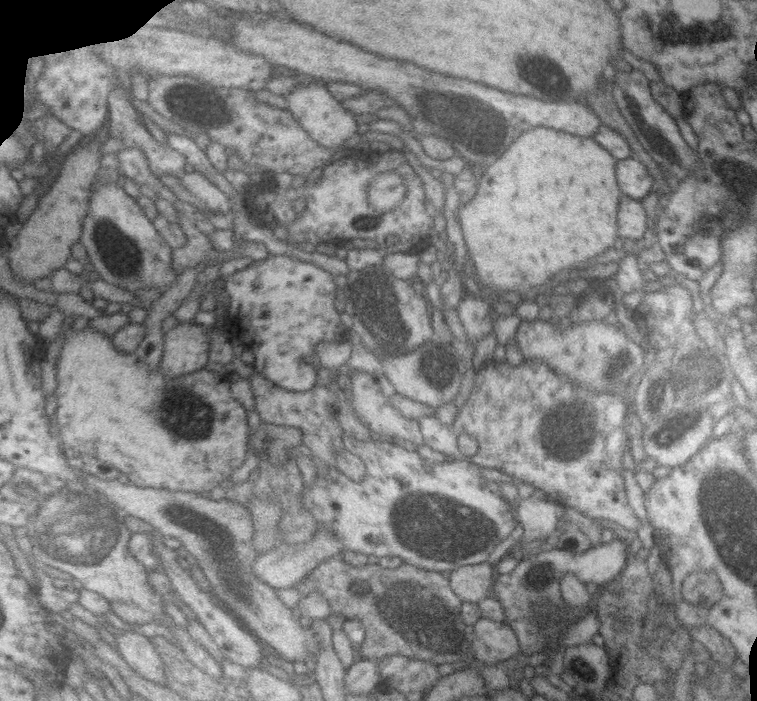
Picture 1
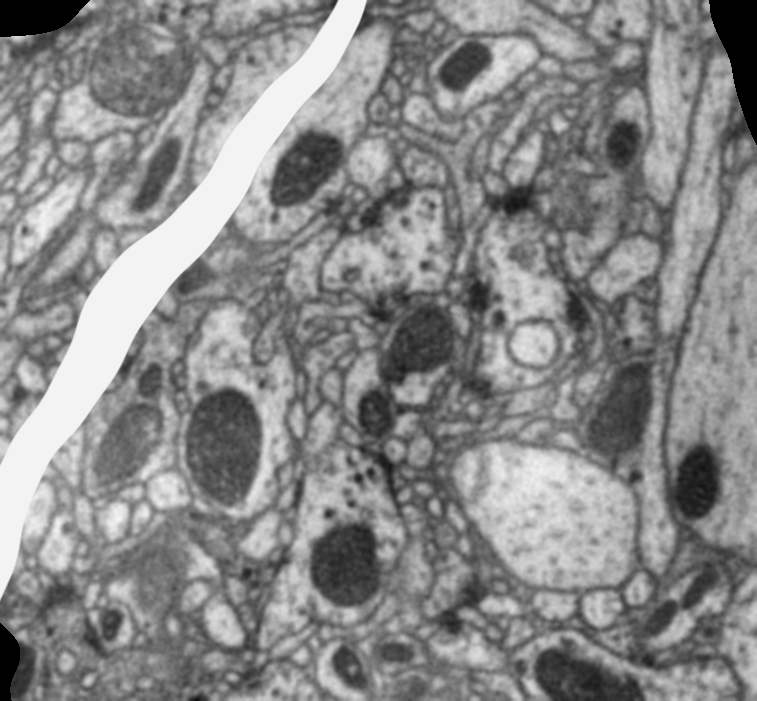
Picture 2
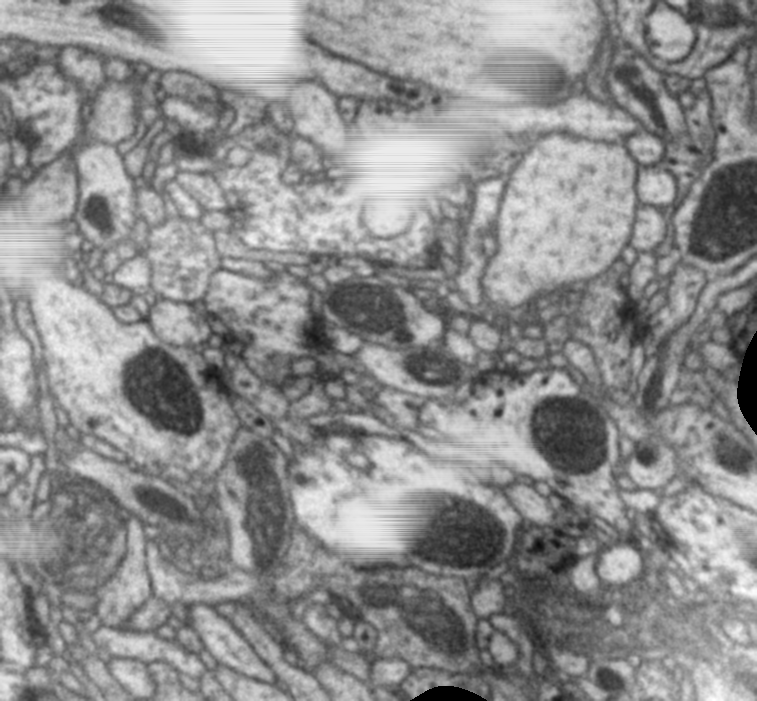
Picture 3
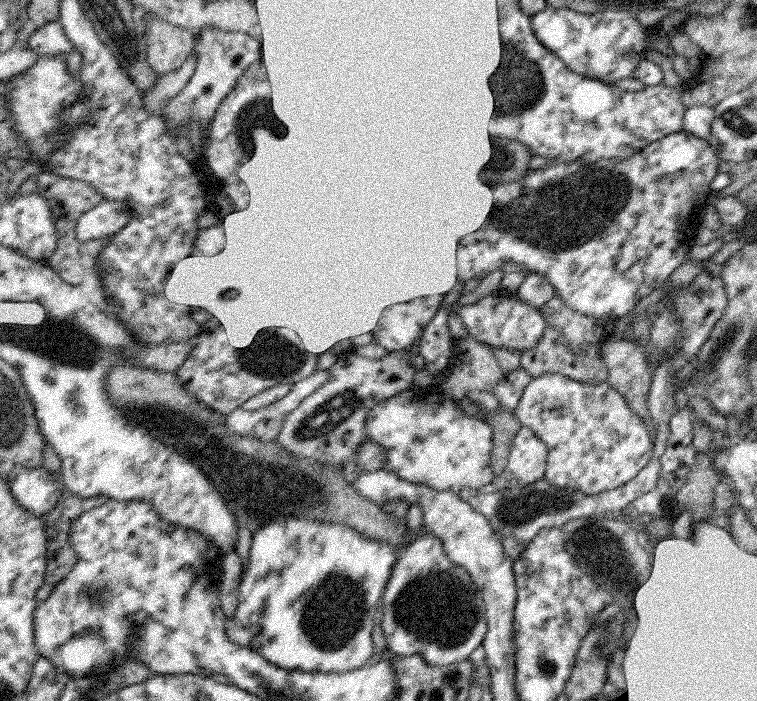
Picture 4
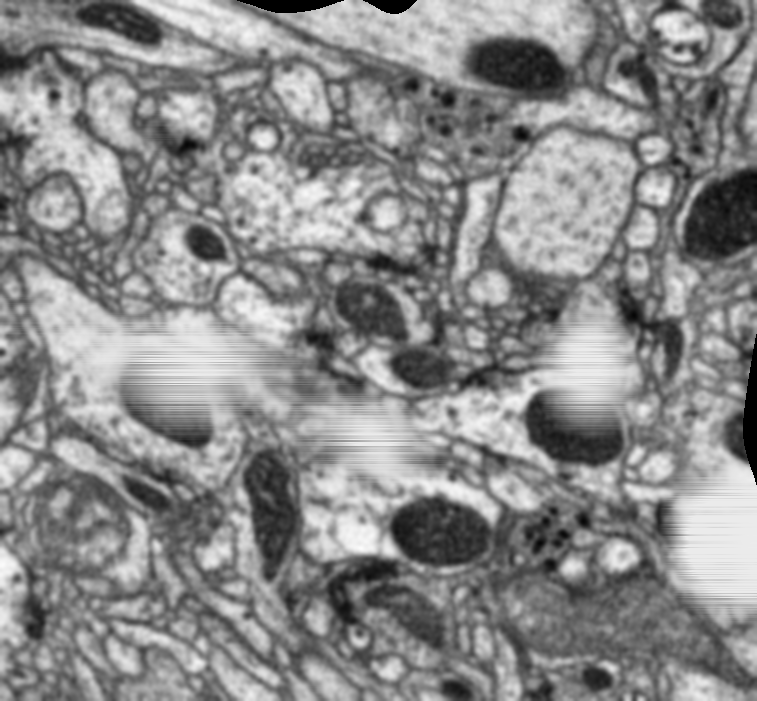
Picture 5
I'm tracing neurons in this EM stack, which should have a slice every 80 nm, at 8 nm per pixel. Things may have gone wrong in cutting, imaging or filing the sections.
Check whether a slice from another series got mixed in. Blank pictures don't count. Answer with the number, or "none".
4

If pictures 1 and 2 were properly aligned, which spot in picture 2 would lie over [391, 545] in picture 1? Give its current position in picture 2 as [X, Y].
[195, 399]

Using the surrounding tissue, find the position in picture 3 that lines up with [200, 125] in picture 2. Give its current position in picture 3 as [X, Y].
[139, 474]

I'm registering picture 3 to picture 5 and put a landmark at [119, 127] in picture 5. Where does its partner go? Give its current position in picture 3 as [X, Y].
[126, 126]

